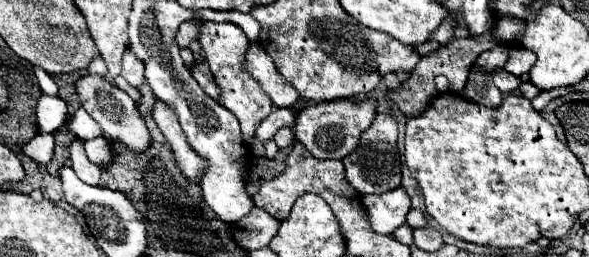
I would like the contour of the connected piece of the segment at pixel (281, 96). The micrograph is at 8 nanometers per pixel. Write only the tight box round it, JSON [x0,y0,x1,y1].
[246,43,300,109]

